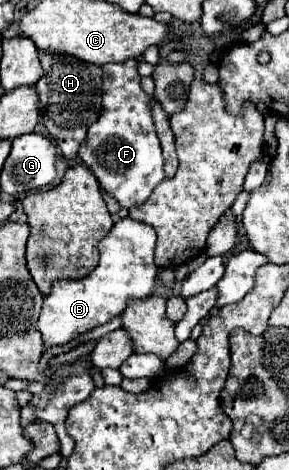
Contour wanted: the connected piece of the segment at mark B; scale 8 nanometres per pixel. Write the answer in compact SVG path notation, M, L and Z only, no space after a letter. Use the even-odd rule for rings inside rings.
M134 219L116 221L112 231L98 245L100 247L98 267L80 281L56 281L50 295L44 297L42 313L36 327L42 333L46 349L68 343L78 335L102 323L108 323L110 319L122 313L130 297L142 299L152 295L158 271L158 267L154 265L154 245L156 245L154 227Z

